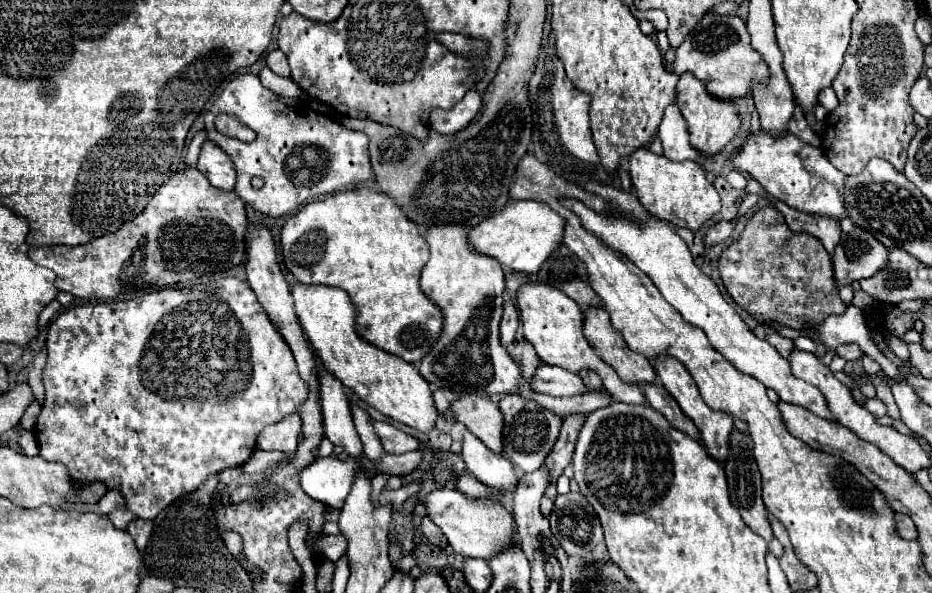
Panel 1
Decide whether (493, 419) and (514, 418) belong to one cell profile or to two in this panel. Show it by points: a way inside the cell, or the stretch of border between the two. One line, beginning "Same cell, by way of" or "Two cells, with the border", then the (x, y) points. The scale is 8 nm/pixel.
Two cells, with the border (497, 400), (499, 408), (501, 409), (501, 412), (504, 416), (504, 452), (502, 453), (502, 455)

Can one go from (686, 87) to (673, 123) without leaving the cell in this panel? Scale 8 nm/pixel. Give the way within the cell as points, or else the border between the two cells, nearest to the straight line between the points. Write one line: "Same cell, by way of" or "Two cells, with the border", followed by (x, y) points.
Two cells, with the border (676, 104), (681, 111), (682, 117), (685, 119), (690, 145), (697, 152), (700, 152), (704, 158)

